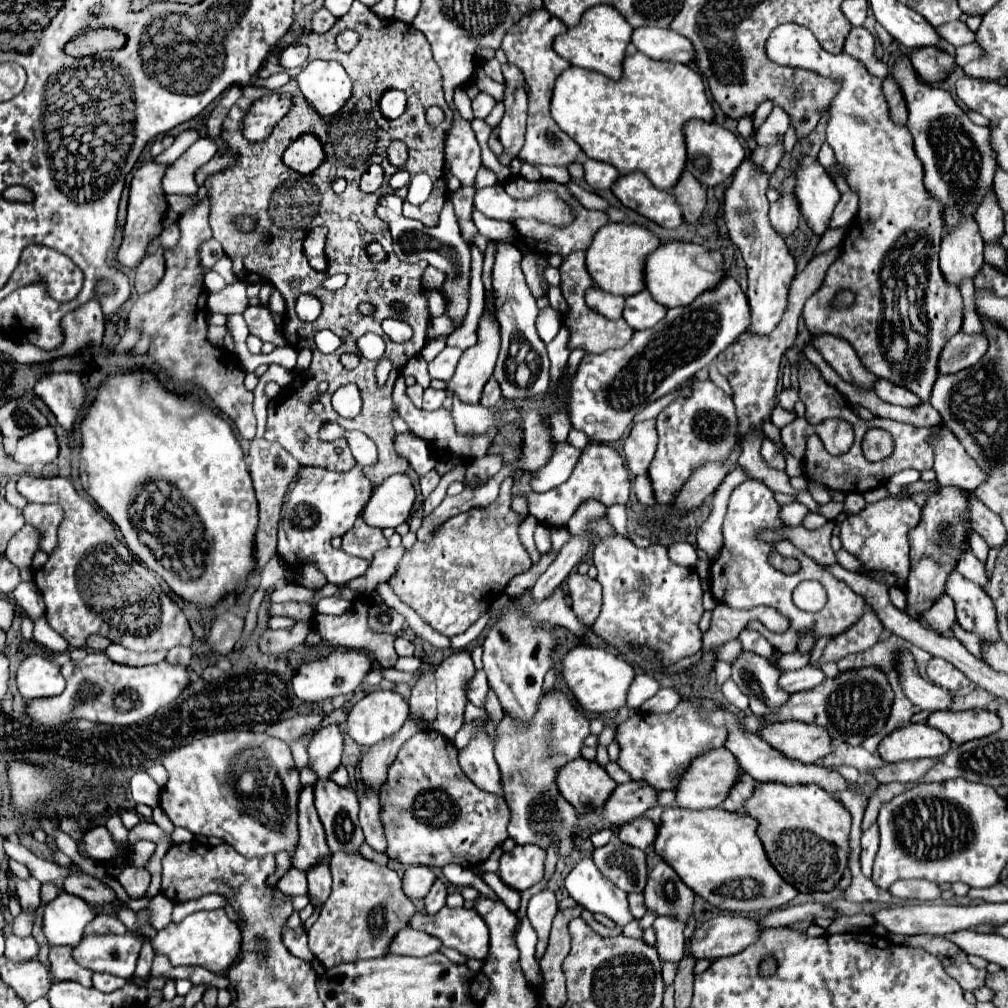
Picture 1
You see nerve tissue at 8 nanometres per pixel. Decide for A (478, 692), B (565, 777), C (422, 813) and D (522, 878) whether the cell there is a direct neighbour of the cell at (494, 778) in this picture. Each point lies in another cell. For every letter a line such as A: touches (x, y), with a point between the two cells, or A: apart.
A: apart
B: apart
C: touches (471, 780)
D: apart

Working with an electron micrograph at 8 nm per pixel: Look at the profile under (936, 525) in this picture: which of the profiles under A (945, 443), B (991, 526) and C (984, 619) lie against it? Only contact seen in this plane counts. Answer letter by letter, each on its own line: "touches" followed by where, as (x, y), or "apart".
A: touches (954, 486)
B: touches (968, 510)
C: touches (946, 580)

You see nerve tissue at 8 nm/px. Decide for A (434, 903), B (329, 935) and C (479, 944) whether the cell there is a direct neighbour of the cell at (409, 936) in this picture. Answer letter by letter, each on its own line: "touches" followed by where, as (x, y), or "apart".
A: apart
B: touches (393, 938)
C: touches (426, 933)

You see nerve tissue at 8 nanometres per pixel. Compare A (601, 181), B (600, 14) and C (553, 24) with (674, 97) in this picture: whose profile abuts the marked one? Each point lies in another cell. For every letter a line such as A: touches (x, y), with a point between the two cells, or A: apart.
A: touches (604, 162)
B: touches (601, 72)
C: touches (554, 119)

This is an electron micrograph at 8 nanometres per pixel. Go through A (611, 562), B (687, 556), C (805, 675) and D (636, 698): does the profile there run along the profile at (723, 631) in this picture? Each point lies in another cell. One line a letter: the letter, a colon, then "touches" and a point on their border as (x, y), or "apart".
A: touches (701, 640)
B: apart
C: apart
D: apart

